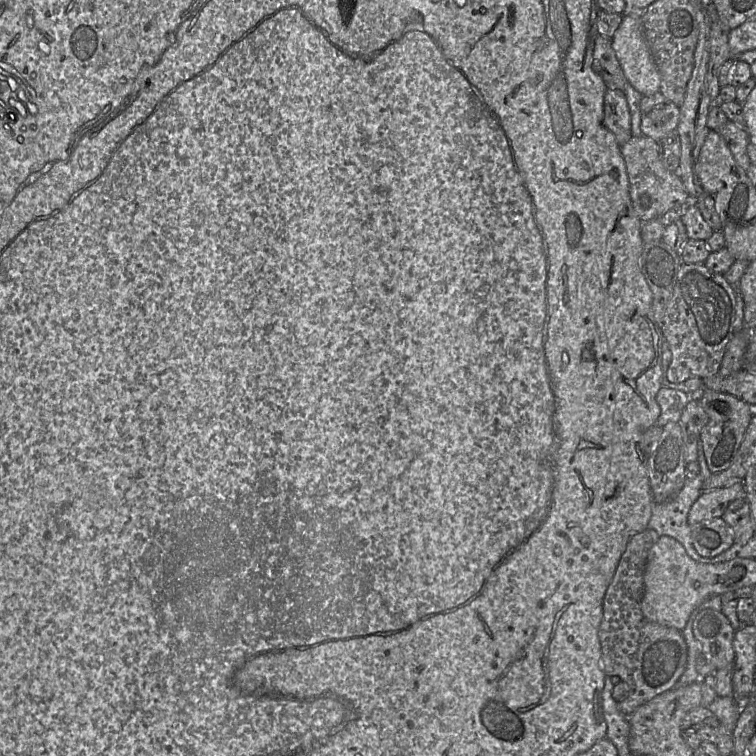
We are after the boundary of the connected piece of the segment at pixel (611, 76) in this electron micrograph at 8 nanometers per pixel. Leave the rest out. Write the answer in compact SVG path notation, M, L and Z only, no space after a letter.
M597 35L594 43L592 65L608 89L621 90L625 94L627 79L612 48L611 39Z

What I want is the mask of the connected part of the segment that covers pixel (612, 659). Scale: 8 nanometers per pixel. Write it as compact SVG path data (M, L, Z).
M649 528L630 538L603 598L603 617L598 632L602 653L601 668L606 675L619 677L629 686L628 696L623 701L617 702L618 709L628 717L638 707L648 703L656 696L674 689L688 663L688 647L682 631L650 622L641 611L641 600L644 594L643 576L647 556L658 539L659 534Z

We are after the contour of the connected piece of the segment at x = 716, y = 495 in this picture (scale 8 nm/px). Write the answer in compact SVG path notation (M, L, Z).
M743 481L727 487L704 491L691 506L688 522L693 525L697 522L722 517L731 502L744 497L746 497L746 492Z

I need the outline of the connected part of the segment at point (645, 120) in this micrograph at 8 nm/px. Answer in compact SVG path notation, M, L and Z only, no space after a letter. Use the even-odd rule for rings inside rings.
M660 92L643 96L640 100L641 132L655 141L676 131L680 107Z

